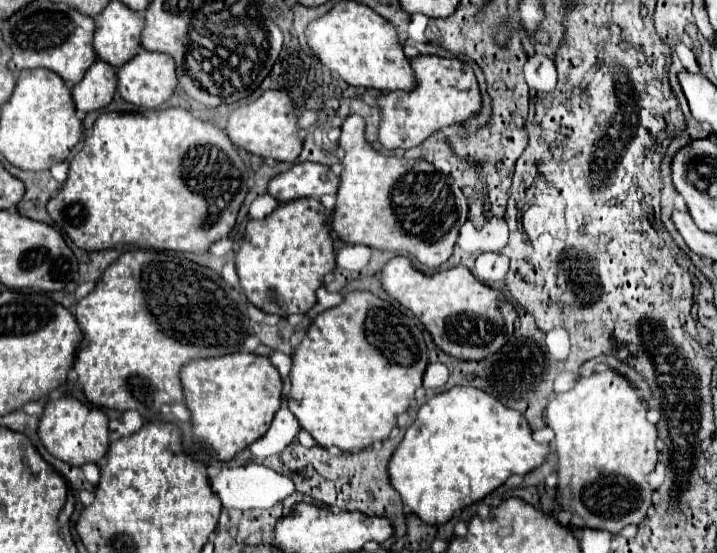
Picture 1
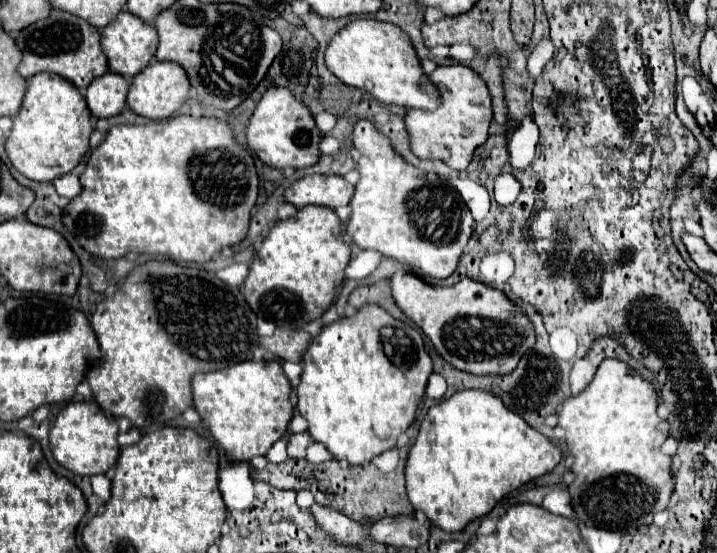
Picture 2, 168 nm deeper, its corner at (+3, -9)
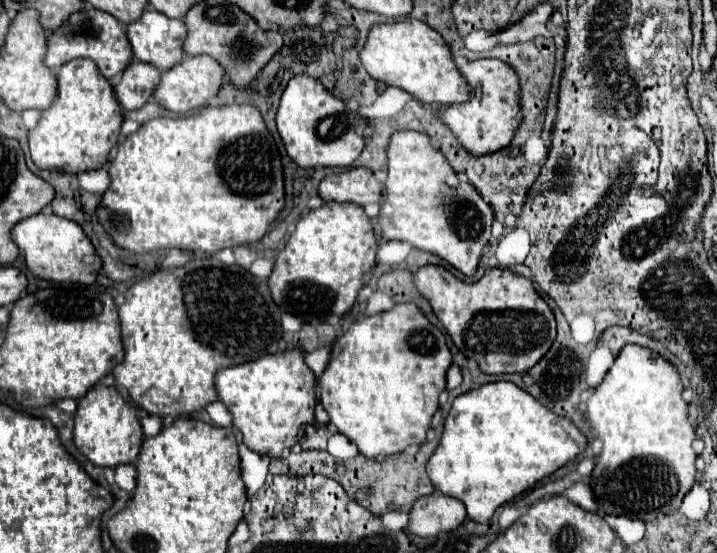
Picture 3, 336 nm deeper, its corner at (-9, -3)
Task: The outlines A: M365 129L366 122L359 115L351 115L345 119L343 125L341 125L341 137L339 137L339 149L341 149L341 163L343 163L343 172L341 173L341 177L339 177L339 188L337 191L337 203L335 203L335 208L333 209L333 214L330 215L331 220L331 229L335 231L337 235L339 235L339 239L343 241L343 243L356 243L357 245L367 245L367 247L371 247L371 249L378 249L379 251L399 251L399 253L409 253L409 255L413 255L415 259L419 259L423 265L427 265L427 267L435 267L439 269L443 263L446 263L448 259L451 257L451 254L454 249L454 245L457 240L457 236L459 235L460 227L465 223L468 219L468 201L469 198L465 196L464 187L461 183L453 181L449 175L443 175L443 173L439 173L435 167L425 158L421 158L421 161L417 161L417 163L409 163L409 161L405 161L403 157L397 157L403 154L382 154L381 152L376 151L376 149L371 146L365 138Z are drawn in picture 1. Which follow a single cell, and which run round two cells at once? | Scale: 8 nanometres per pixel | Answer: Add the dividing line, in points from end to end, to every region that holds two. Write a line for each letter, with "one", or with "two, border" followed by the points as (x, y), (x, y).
A: one

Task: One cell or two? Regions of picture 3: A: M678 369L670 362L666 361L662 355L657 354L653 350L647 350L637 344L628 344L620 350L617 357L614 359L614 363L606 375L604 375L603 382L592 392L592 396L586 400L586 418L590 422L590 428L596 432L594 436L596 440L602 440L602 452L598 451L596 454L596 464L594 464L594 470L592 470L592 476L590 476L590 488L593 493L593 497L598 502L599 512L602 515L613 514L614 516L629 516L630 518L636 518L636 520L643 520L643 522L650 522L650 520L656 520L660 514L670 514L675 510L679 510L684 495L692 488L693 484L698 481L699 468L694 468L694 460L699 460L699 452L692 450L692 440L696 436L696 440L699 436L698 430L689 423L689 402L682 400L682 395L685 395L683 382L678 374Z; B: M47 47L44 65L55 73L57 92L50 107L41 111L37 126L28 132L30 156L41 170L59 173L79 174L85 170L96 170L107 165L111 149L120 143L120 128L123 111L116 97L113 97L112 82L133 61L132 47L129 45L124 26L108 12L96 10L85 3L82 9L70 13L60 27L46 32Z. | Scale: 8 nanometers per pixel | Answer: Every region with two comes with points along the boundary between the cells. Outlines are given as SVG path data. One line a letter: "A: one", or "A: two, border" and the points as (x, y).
A: one
B: two, border (54, 72), (72, 59), (88, 58), (111, 82)

